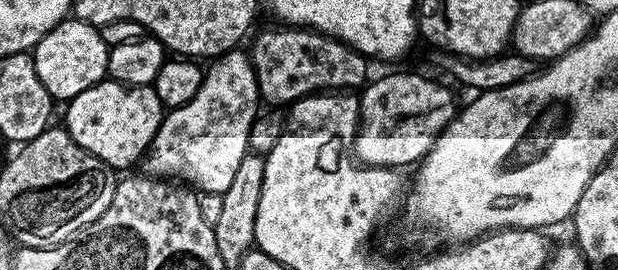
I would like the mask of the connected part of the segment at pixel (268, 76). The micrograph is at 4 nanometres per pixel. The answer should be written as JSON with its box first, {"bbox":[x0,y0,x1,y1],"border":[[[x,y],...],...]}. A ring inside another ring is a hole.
{"bbox":[251,29,369,104],"border":[[[280,29],[284,30],[264,30],[256,39],[251,39],[252,67],[258,80],[261,99],[265,103],[291,104],[308,94],[352,92],[369,81],[369,59],[345,42],[330,38],[318,30]]]}

